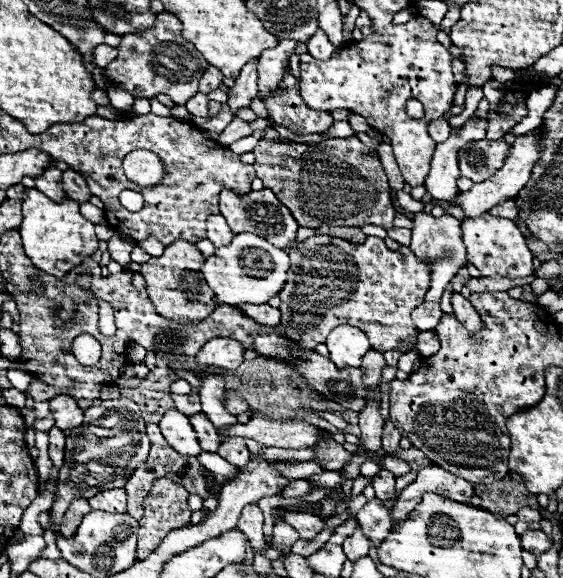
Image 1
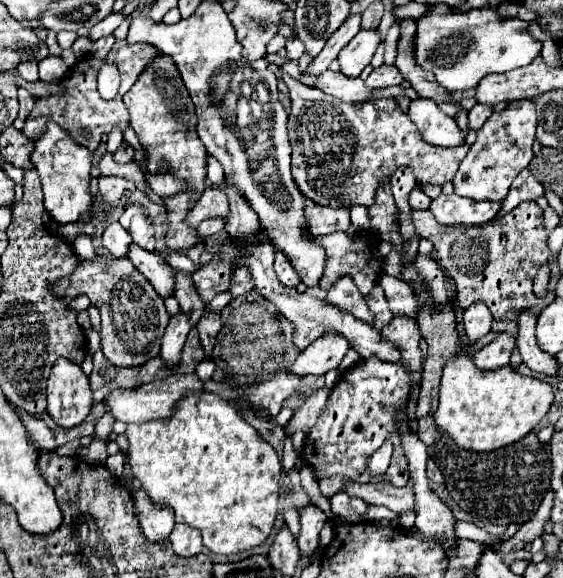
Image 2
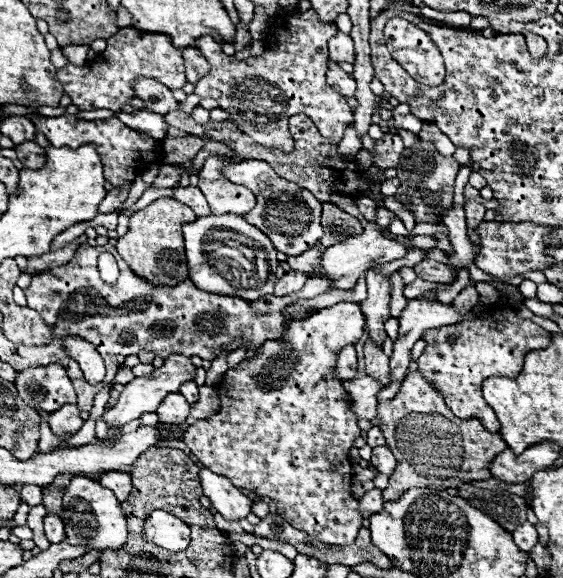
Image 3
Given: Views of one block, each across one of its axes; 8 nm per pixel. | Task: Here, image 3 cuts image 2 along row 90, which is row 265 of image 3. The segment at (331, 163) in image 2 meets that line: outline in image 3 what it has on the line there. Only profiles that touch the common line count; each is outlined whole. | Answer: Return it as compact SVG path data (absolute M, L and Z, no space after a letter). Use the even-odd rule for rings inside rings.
M314 246L314 248L310 248L308 252L302 252L300 256L292 256L292 258L288 258L288 264L290 264L292 270L296 270L296 272L304 272L304 274L310 278L312 274L320 274L320 272L322 272L320 258L322 258L322 250L320 250L320 246Z

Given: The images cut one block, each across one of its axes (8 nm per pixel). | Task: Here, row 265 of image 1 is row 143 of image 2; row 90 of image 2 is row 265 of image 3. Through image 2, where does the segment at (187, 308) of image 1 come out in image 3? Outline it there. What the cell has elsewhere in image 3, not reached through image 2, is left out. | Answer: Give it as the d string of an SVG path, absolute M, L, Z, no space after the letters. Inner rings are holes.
M158 198L146 208L130 214L130 230L118 238L116 250L128 262L130 270L156 286L176 286L188 280L188 262L184 254L182 226L196 220L196 214L186 204L174 198Z

